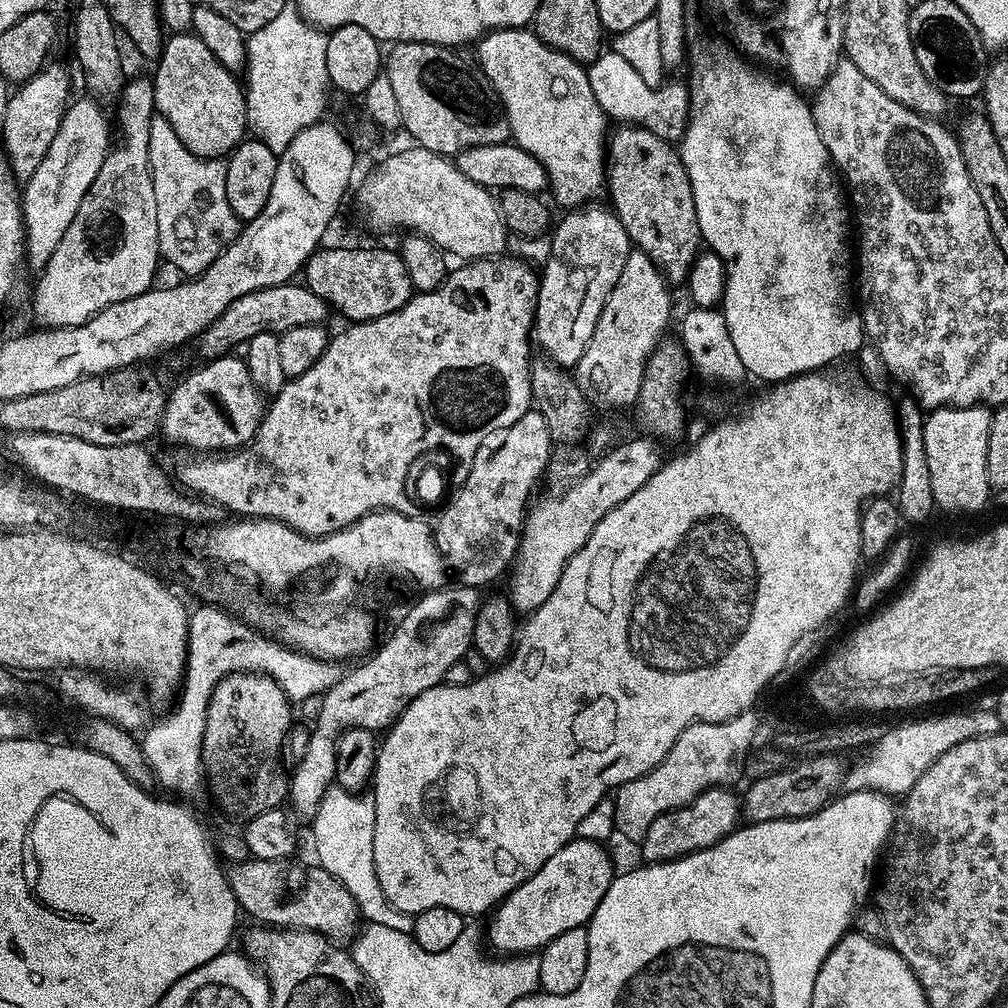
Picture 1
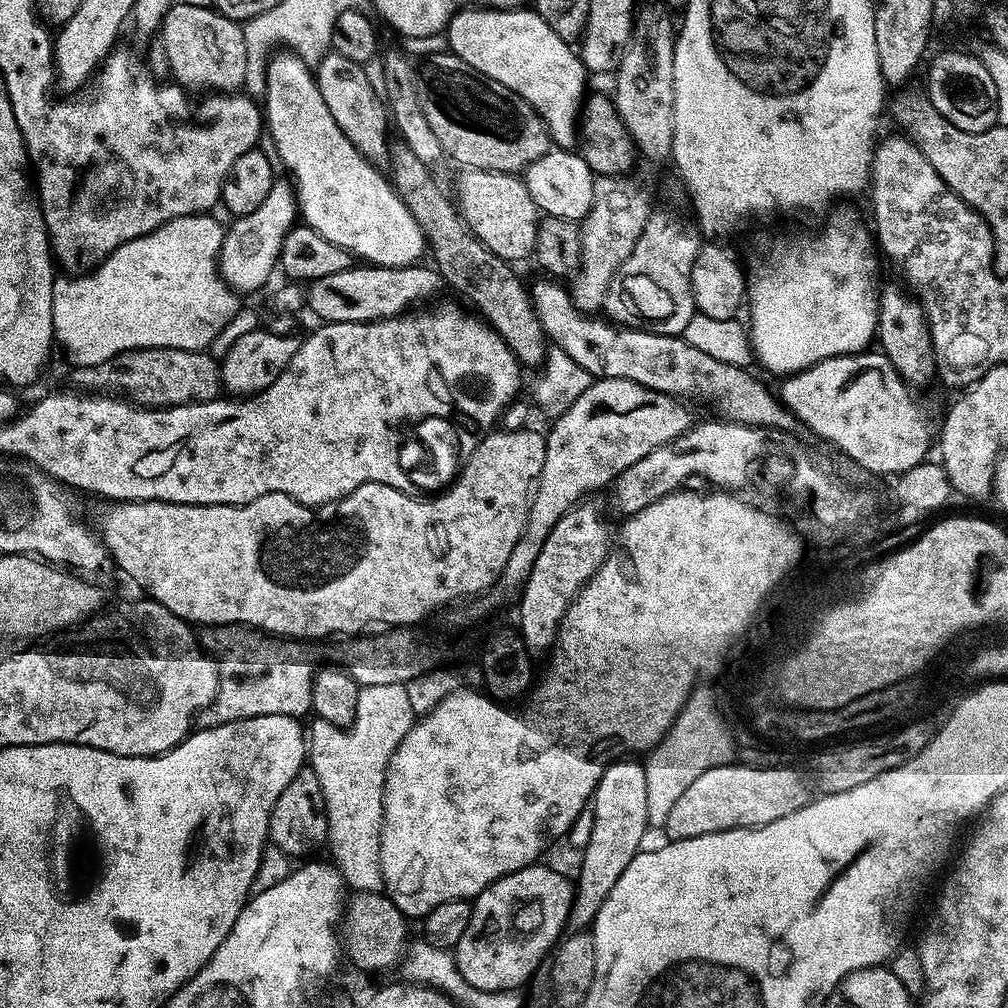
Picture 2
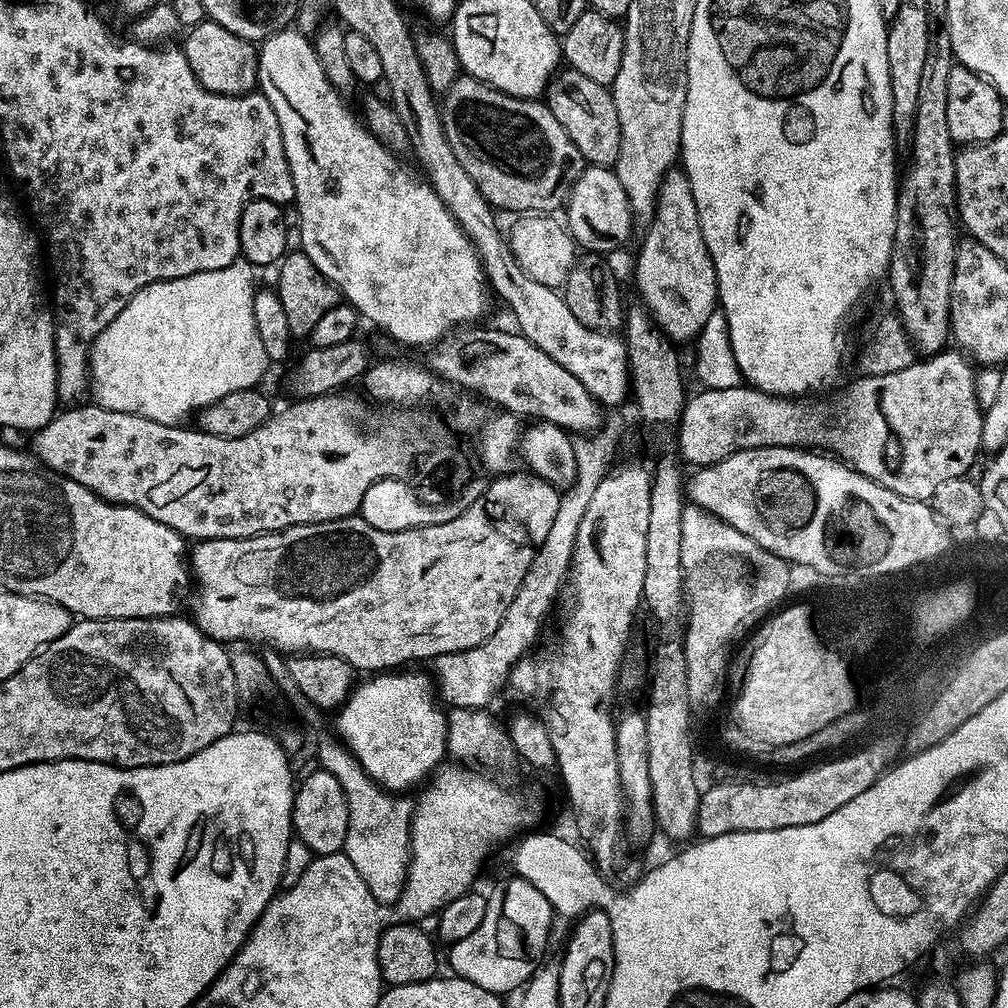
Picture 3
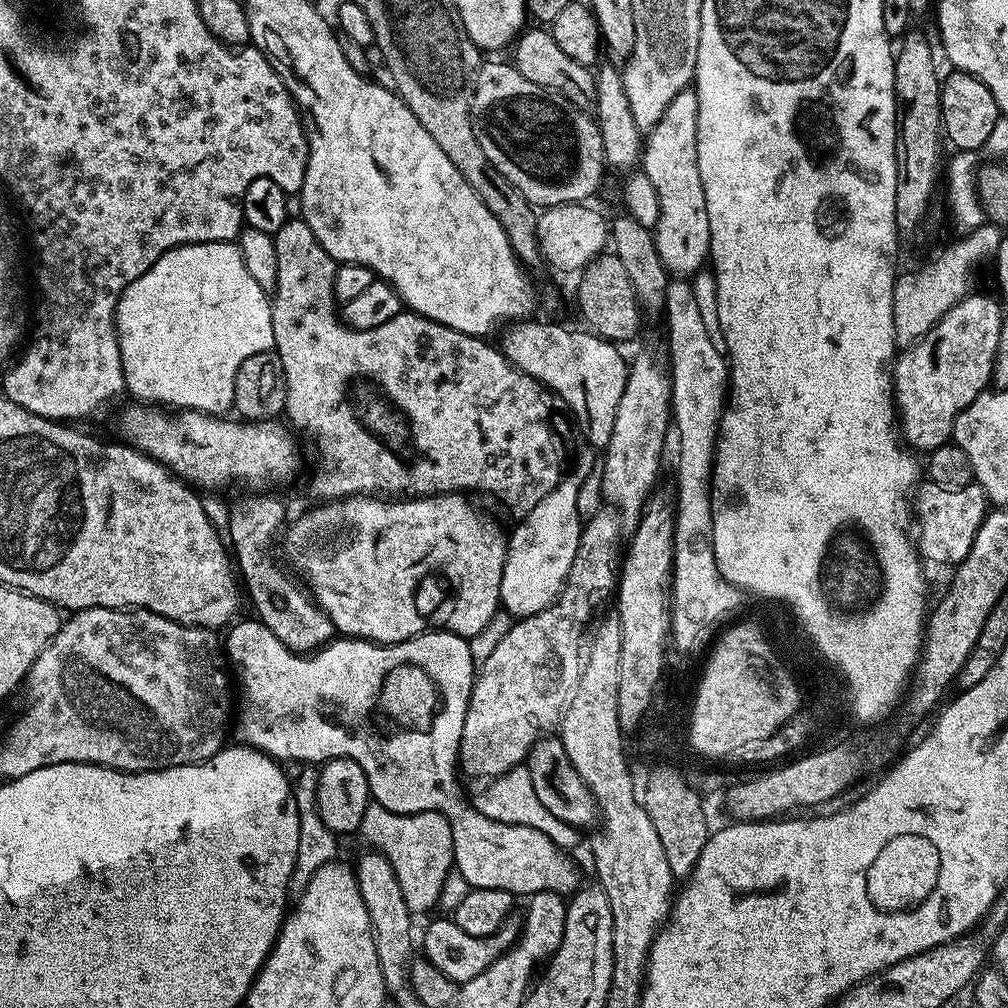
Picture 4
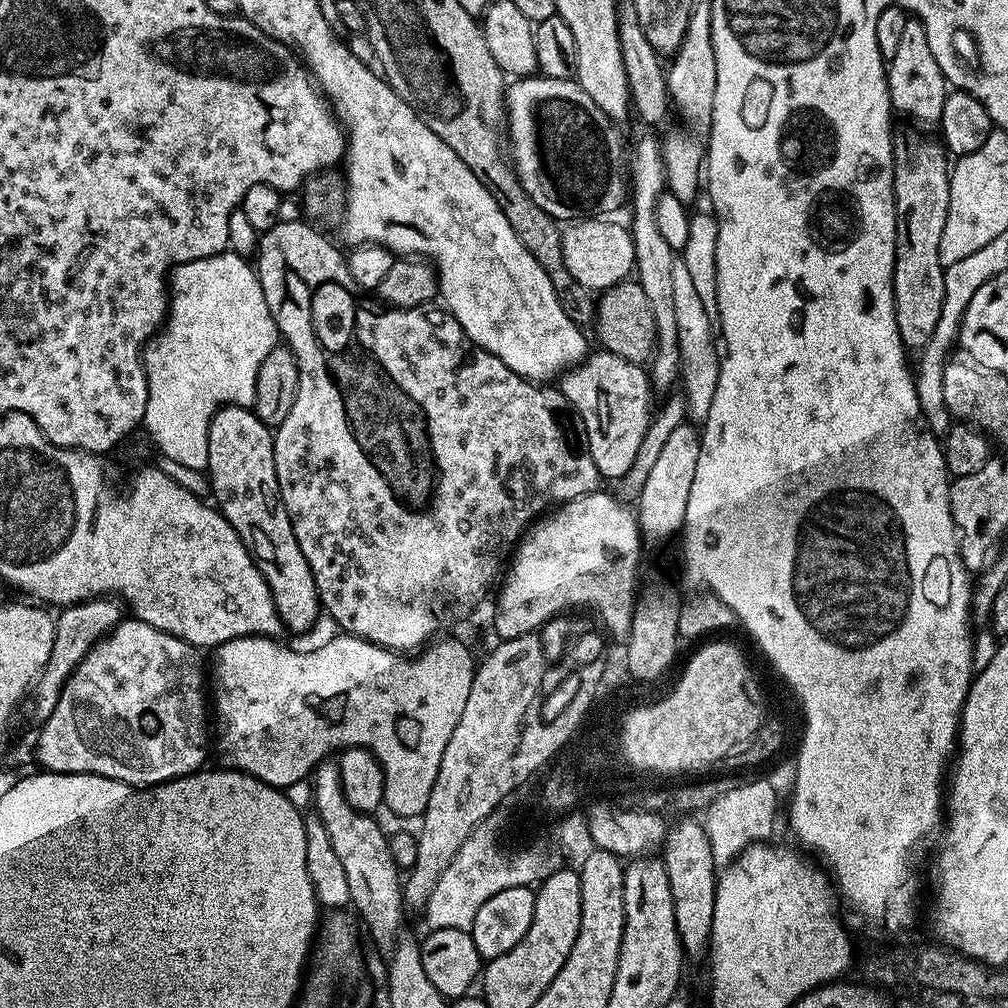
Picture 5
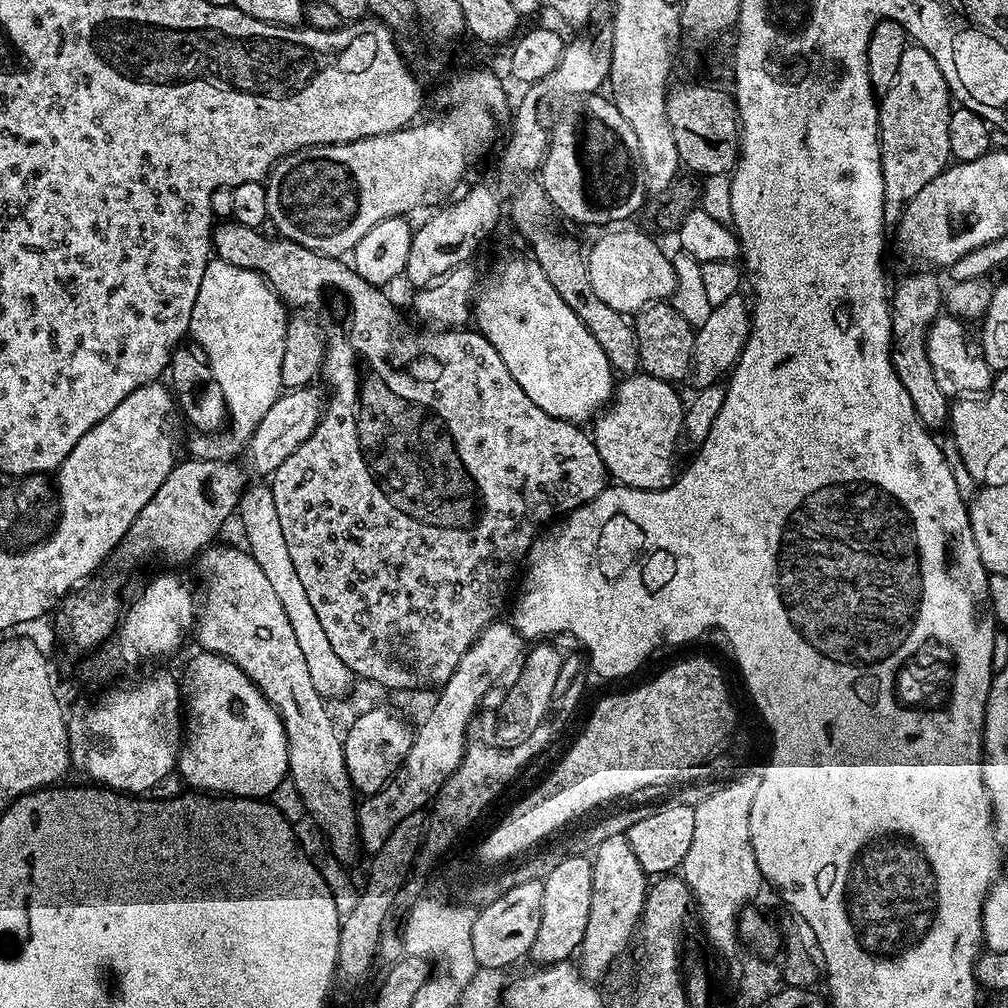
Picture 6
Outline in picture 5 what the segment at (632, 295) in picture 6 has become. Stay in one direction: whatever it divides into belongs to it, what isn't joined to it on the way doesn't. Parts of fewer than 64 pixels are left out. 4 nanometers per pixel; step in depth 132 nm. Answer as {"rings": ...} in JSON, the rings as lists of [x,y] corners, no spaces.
{"rings":[[[591,217],[569,225],[561,235],[566,268],[574,279],[591,292],[601,292],[627,279],[634,270],[631,231],[610,218]]]}

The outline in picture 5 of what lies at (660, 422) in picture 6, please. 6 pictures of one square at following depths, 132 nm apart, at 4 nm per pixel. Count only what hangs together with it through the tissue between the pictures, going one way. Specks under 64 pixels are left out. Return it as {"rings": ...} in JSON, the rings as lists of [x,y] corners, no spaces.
{"rings":[[[634,362],[616,364],[616,390],[606,390],[612,392],[608,396],[608,406],[602,408],[606,410],[606,416],[612,420],[610,426],[586,426],[590,428],[587,434],[587,445],[590,448],[591,457],[594,458],[594,466],[598,467],[601,477],[605,481],[619,481],[630,466],[634,465],[636,453],[644,438],[648,424],[651,423],[654,415],[654,404],[652,406],[652,396],[654,389],[652,381],[648,379],[647,371],[641,365]]]}

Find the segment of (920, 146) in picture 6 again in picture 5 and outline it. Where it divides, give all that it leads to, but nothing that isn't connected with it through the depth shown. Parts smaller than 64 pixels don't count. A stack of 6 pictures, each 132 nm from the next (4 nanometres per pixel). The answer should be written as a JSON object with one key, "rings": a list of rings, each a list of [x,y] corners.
{"rings":[[[915,16],[906,22],[904,33],[897,45],[897,53],[888,62],[888,93],[892,107],[897,113],[904,113],[920,122],[935,125],[941,116],[942,106],[948,93],[947,77],[941,72],[937,59],[931,53],[929,36],[925,26]]]}

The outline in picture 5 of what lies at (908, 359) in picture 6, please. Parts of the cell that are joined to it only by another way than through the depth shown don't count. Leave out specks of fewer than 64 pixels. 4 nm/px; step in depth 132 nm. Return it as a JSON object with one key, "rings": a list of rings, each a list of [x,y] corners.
{"rings":[[[906,134],[900,139],[900,168],[892,166],[892,189],[896,203],[896,261],[894,262],[894,314],[898,322],[898,334],[909,353],[919,353],[930,342],[934,326],[942,314],[942,302],[946,294],[944,285],[945,266],[939,261],[938,246],[945,229],[946,214],[950,201],[950,156],[943,143],[936,140],[912,141]]]}

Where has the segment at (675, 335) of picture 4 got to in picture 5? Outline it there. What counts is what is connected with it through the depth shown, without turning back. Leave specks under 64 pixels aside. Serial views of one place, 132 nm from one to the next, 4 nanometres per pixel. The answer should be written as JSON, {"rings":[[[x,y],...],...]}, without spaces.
{"rings":[[[680,258],[674,262],[672,271],[672,281],[674,289],[674,311],[678,322],[678,346],[680,347],[680,370],[682,373],[682,395],[687,404],[687,415],[693,421],[702,422],[710,414],[710,406],[714,402],[714,390],[718,386],[720,377],[721,353],[718,351],[718,344],[712,341],[714,336],[714,326],[710,322],[710,317],[706,314],[705,305],[701,301],[701,296],[697,293],[697,288],[693,287],[693,281],[686,270],[686,266]]]}

